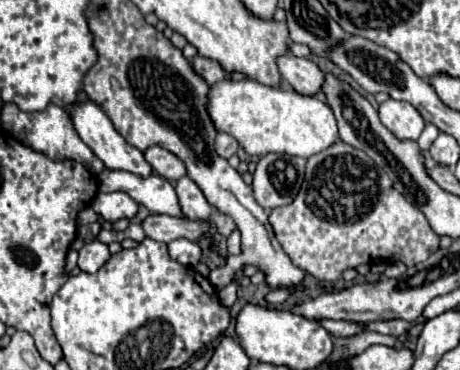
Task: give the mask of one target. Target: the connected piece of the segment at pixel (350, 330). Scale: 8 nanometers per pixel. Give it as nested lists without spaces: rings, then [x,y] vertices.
[[[320,320],[320,324],[332,334],[332,336],[358,336],[366,328],[358,322],[348,322],[348,320]]]

